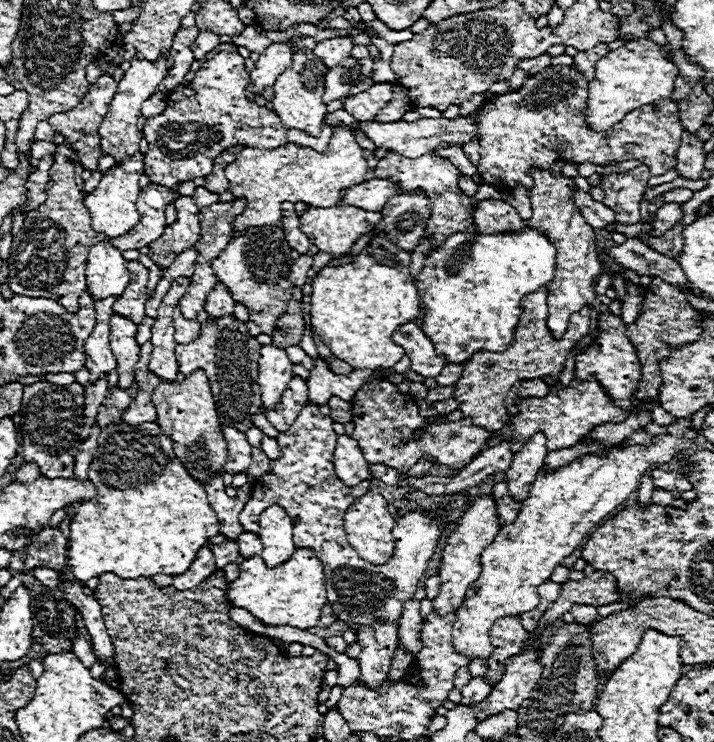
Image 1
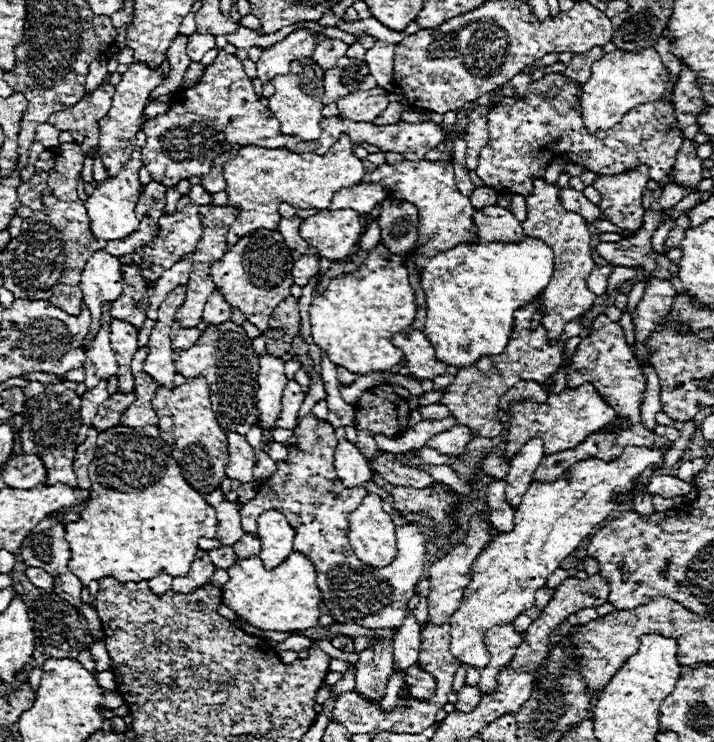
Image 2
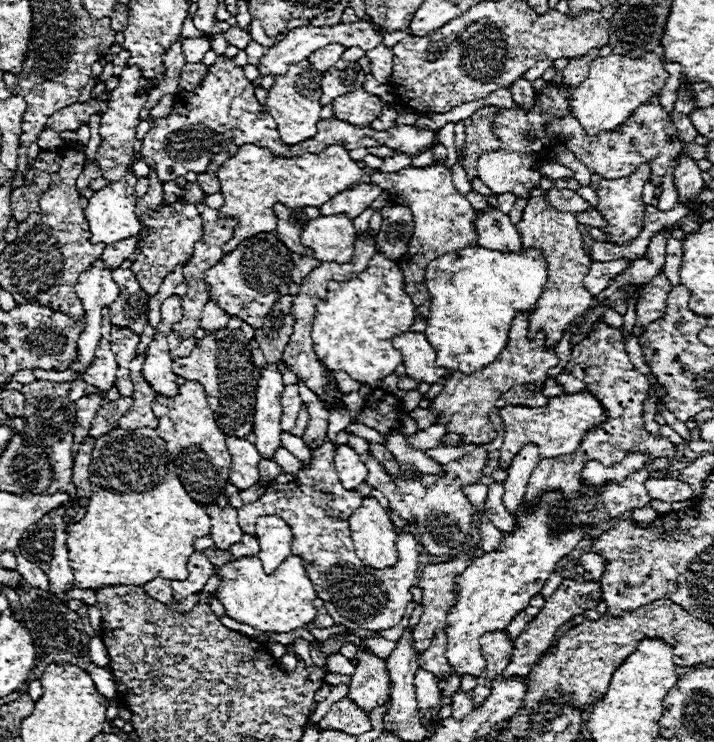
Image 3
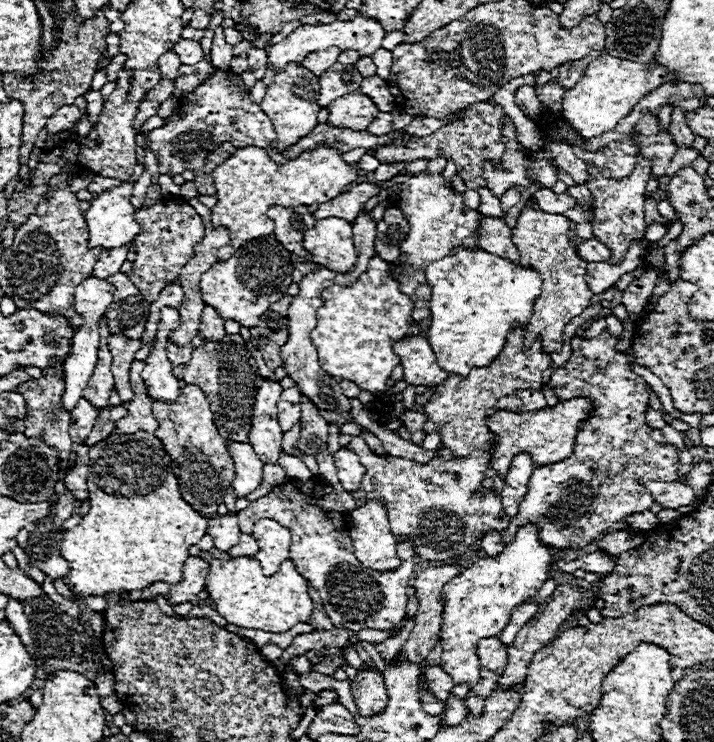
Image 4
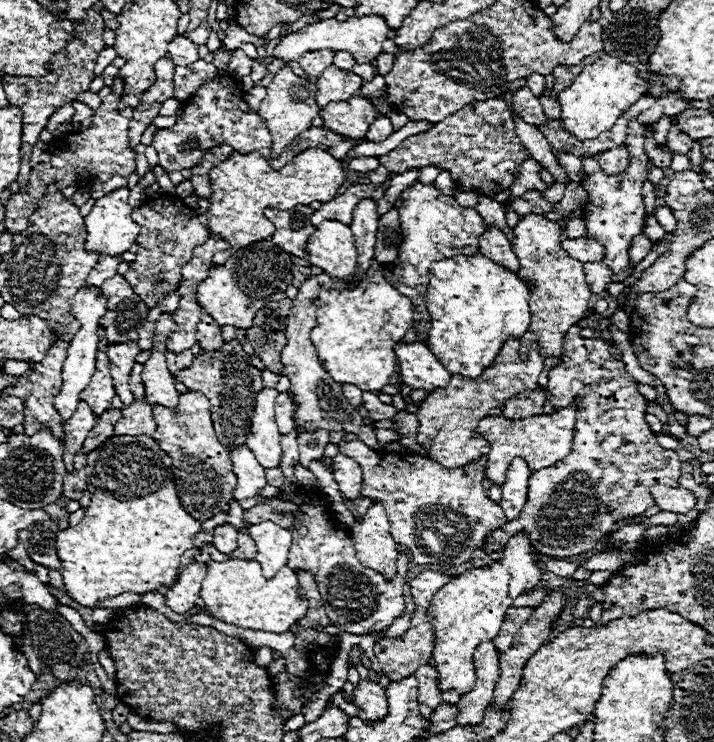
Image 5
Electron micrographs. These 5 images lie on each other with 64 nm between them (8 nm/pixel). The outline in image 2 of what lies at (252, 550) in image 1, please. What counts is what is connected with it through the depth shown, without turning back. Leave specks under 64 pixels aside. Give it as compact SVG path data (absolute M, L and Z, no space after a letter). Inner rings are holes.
M244 534L242 540L238 540L238 544L234 544L232 548L234 548L234 554L238 558L258 556L258 552L260 552L260 540L254 534Z

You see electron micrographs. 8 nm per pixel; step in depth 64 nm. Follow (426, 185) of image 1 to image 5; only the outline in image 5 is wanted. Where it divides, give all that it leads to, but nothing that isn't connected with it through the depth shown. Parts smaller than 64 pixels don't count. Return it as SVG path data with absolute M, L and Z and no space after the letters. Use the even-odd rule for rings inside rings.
M418 182L408 186L398 196L394 208L400 212L403 235L402 244L398 248L398 258L394 262L396 268L400 270L390 270L392 274L388 274L386 270L384 276L388 282L394 282L394 288L404 280L404 295L410 298L415 307L420 304L422 306L426 303L426 294L422 294L422 286L426 285L426 276L430 274L432 262L451 258L456 254L464 256L478 254L478 238L484 234L486 224L474 208L464 208L452 196L444 196L434 186L422 186Z

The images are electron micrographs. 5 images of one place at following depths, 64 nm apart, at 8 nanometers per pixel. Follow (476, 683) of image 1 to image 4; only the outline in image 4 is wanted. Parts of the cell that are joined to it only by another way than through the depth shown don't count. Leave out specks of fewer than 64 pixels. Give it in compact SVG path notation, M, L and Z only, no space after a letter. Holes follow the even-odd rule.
M448 698L444 712L442 712L442 726L456 726L466 718L466 706L464 700L456 700L456 698Z

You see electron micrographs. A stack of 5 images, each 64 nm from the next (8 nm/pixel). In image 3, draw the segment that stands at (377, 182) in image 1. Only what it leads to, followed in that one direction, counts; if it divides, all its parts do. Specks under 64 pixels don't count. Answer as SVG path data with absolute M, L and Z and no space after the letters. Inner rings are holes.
M354 184L352 188L348 188L346 192L340 192L338 196L334 196L332 200L328 200L326 204L320 206L320 214L322 216L330 216L330 214L346 214L350 218L360 216L378 196L382 194L382 188L378 188L376 184Z

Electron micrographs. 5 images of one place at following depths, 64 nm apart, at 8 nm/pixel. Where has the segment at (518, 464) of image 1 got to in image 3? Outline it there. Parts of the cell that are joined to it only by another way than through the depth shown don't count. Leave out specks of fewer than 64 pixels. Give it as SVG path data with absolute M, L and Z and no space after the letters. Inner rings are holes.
M534 444L522 448L522 452L518 452L508 468L508 478L504 482L504 504L508 508L510 514L514 514L518 510L518 506L522 504L522 498L526 494L526 486L528 486L528 478L534 472L534 468L538 466L538 448L534 448Z

